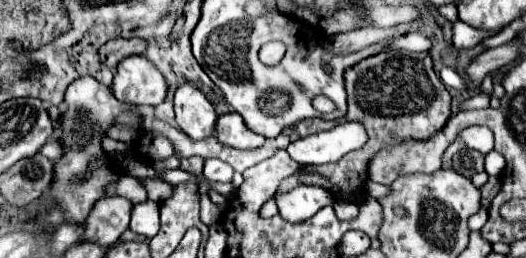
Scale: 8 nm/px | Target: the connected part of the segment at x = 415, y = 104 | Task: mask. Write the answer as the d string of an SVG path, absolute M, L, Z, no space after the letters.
M382 51L350 67L344 73L344 83L348 93L346 119L358 119L364 125L368 131L368 143L334 163L334 173L328 173L328 179L340 189L360 195L364 179L368 177L364 163L368 165L372 155L386 145L394 145L406 139L430 139L448 121L452 97L440 77L434 73L432 59L426 51Z

